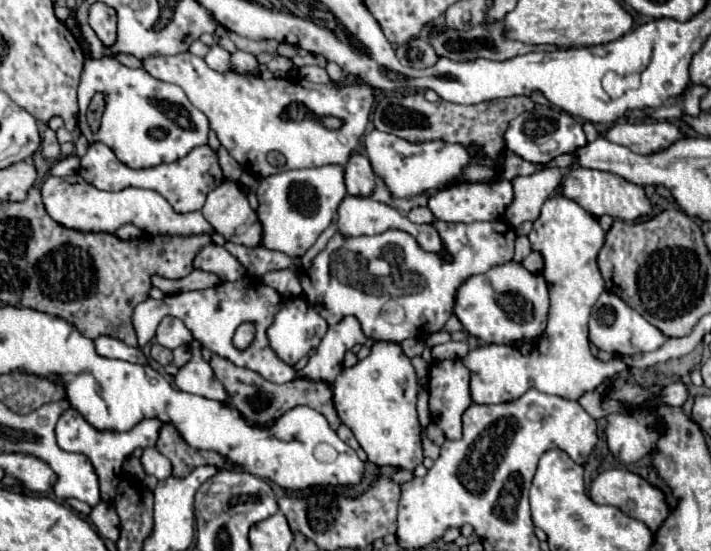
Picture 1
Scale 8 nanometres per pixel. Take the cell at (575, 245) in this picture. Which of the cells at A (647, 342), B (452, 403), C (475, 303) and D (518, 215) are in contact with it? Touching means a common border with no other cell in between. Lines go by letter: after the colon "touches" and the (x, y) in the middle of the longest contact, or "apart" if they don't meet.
A: touches (589, 316)
B: touches (468, 379)
C: touches (549, 305)
D: touches (542, 205)

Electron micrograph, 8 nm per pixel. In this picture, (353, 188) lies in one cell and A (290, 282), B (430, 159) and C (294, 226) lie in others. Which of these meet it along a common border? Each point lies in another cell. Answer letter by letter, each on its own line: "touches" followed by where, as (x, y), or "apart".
A: apart
B: touches (369, 163)
C: touches (344, 180)

